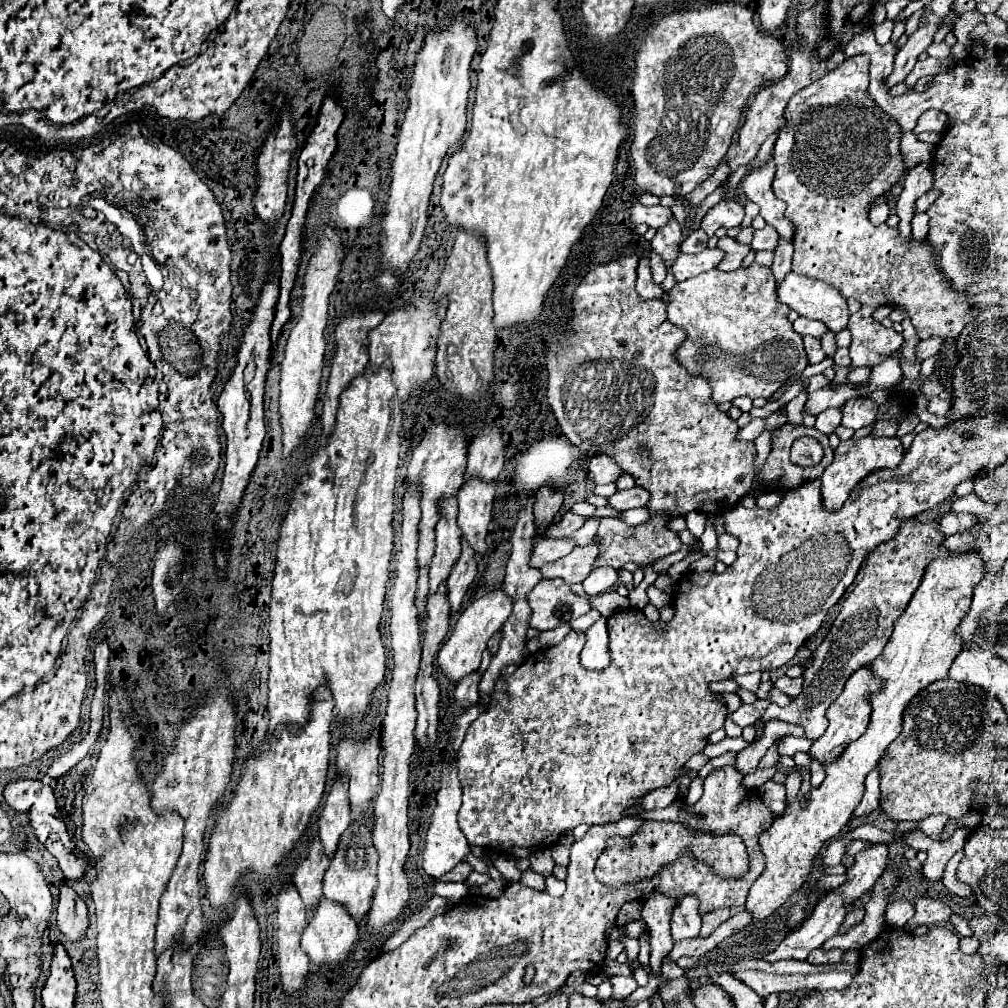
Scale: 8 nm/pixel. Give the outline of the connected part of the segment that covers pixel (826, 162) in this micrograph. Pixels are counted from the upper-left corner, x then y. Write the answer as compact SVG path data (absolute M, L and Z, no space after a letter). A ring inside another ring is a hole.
M857 55L845 59L837 69L829 71L819 81L807 85L789 101L785 109L787 125L779 131L773 149L773 161L777 165L773 177L773 193L787 203L785 213L795 223L793 273L821 279L839 289L845 299L853 297L861 303L861 311L851 315L847 323L847 329L853 337L849 355L855 367L879 365L901 347L901 335L897 335L893 329L885 329L880 322L871 319L871 313L879 305L895 305L895 303L903 305L921 339L939 335L951 341L973 319L973 315L967 313L969 301L975 301L977 307L993 307L1001 297L997 291L987 291L975 297L967 297L963 293L949 289L947 281L943 281L943 275L937 271L933 263L931 245L927 241L917 243L911 239L909 243L905 243L899 237L897 227L873 225L869 221L867 217L869 205L879 195L887 193L901 179L901 175L905 175L905 163L899 153L901 129L897 121L893 121L891 115L887 115L873 101L867 87L869 87L869 57Z

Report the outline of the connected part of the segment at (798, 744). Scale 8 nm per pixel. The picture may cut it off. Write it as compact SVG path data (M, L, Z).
M792 735L785 736L778 745L780 756L793 756L796 752L808 752L813 741L806 737L795 737Z

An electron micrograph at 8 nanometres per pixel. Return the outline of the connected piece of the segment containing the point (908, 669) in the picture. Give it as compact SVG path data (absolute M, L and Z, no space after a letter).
M979 549L949 553L949 557L937 557L925 567L921 585L917 587L903 615L897 619L893 635L887 641L881 657L871 663L873 671L883 679L883 683L871 697L873 713L867 731L857 741L849 743L845 753L841 753L835 761L825 763L825 781L819 787L811 787L805 799L797 795L791 803L787 803L787 809L761 835L759 845L767 863L765 871L751 885L745 903L757 921L769 917L789 899L793 891L805 883L813 857L821 851L825 841L837 837L843 831L863 797L865 777L877 767L887 747L899 737L903 713L911 699L933 681L947 677L953 657L961 651L961 639L955 635L955 629L969 611L973 589L985 575L987 573Z

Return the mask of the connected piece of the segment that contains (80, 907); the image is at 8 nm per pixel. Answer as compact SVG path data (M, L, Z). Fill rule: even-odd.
M61 885L57 901L57 929L67 937L67 941L79 943L85 939L87 927L89 927L89 915L85 903L71 887Z

